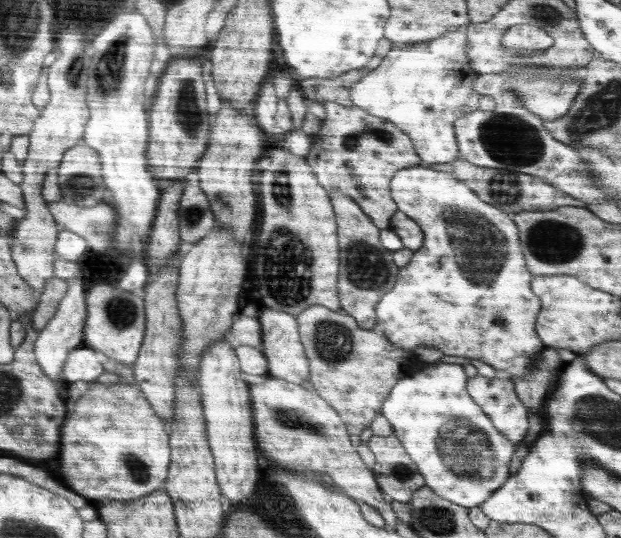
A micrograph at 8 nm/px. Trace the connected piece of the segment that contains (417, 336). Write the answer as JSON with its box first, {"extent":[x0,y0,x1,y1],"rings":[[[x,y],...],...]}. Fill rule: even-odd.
{"extent":[372,164,545,378],"rings":[[[428,164],[398,170],[390,182],[390,195],[396,202],[398,210],[419,224],[425,236],[425,241],[423,241],[423,246],[419,250],[411,252],[409,262],[404,267],[399,268],[393,290],[389,290],[388,294],[381,296],[380,301],[376,304],[376,325],[372,329],[382,332],[385,338],[388,338],[388,341],[393,343],[393,346],[403,350],[414,352],[415,348],[419,348],[419,346],[437,348],[437,350],[443,352],[443,355],[480,360],[495,368],[499,375],[505,375],[508,378],[524,377],[532,373],[532,370],[536,369],[537,364],[539,364],[541,348],[545,347],[534,327],[537,315],[541,310],[541,303],[530,288],[533,275],[525,264],[525,258],[521,252],[519,232],[517,232],[515,222],[507,214],[503,214],[501,210],[497,210],[497,208],[489,206],[487,202],[479,200],[477,194],[473,194],[473,190],[469,190],[469,187],[463,184],[463,181],[458,181],[451,173],[435,170],[433,166]]]}

